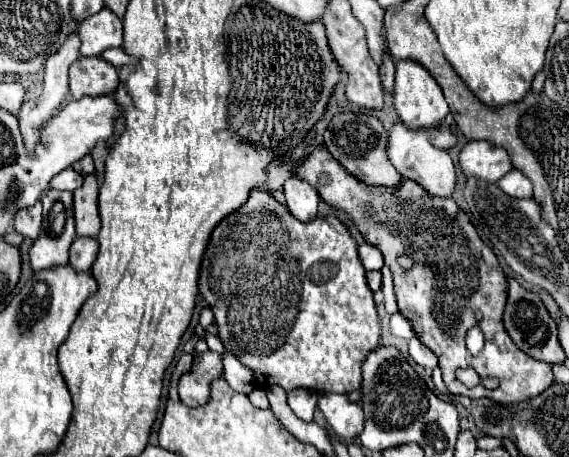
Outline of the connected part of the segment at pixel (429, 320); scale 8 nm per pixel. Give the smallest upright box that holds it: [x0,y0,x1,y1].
[297,148,551,404]

